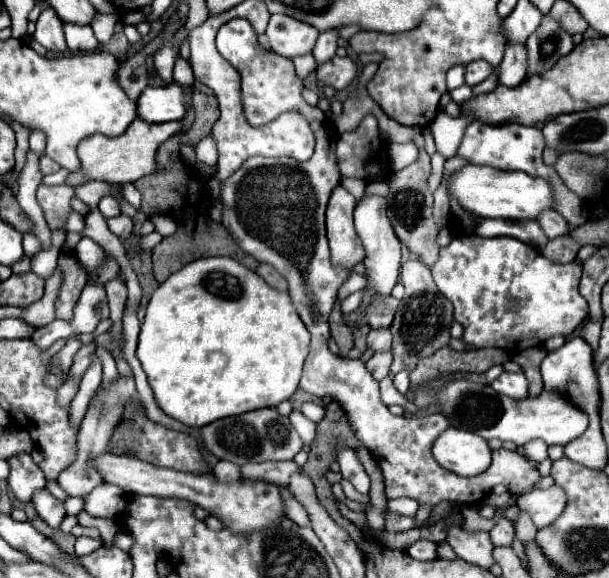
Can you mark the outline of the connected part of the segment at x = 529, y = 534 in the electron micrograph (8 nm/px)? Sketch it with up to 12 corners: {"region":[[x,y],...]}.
{"region":[[527,513],[519,515],[515,529],[523,545],[535,539],[537,527]]}

